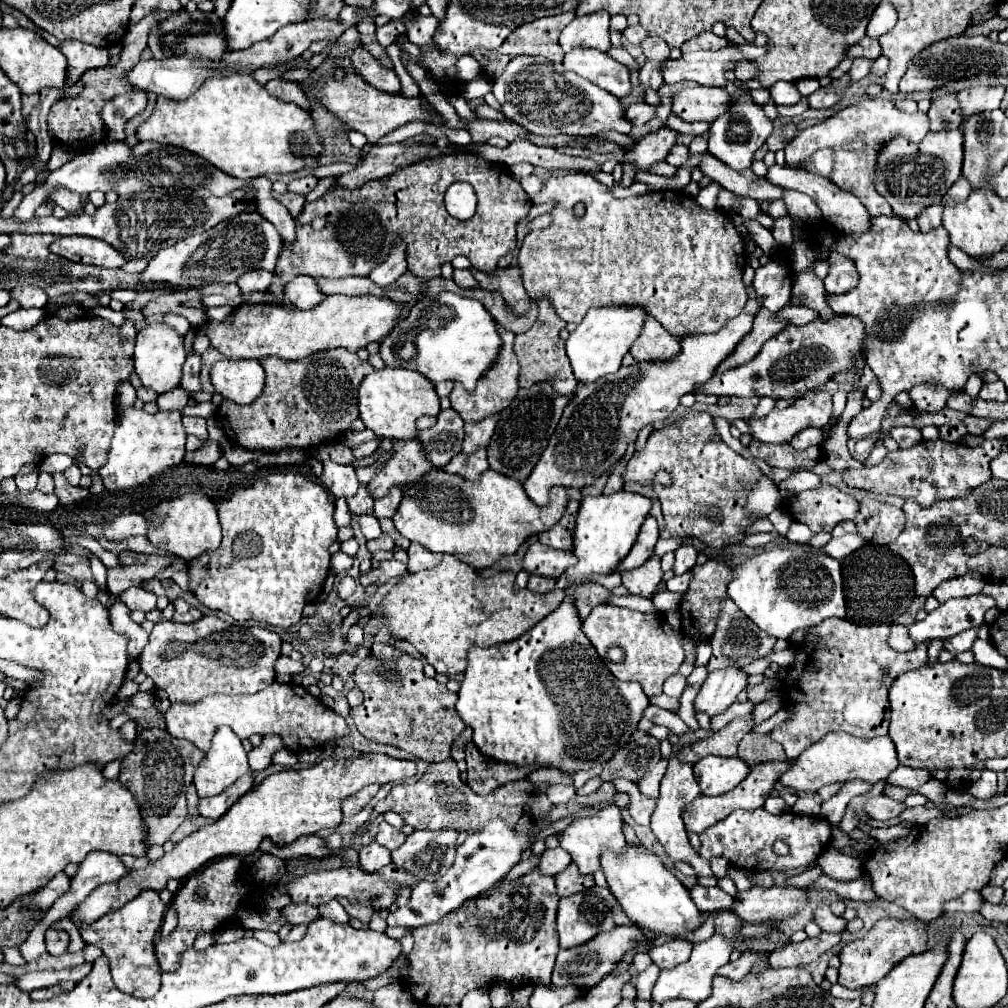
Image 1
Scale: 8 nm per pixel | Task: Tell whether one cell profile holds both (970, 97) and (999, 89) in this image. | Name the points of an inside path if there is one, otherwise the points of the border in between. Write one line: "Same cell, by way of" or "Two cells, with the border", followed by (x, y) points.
Same cell, by way of (985, 96)

